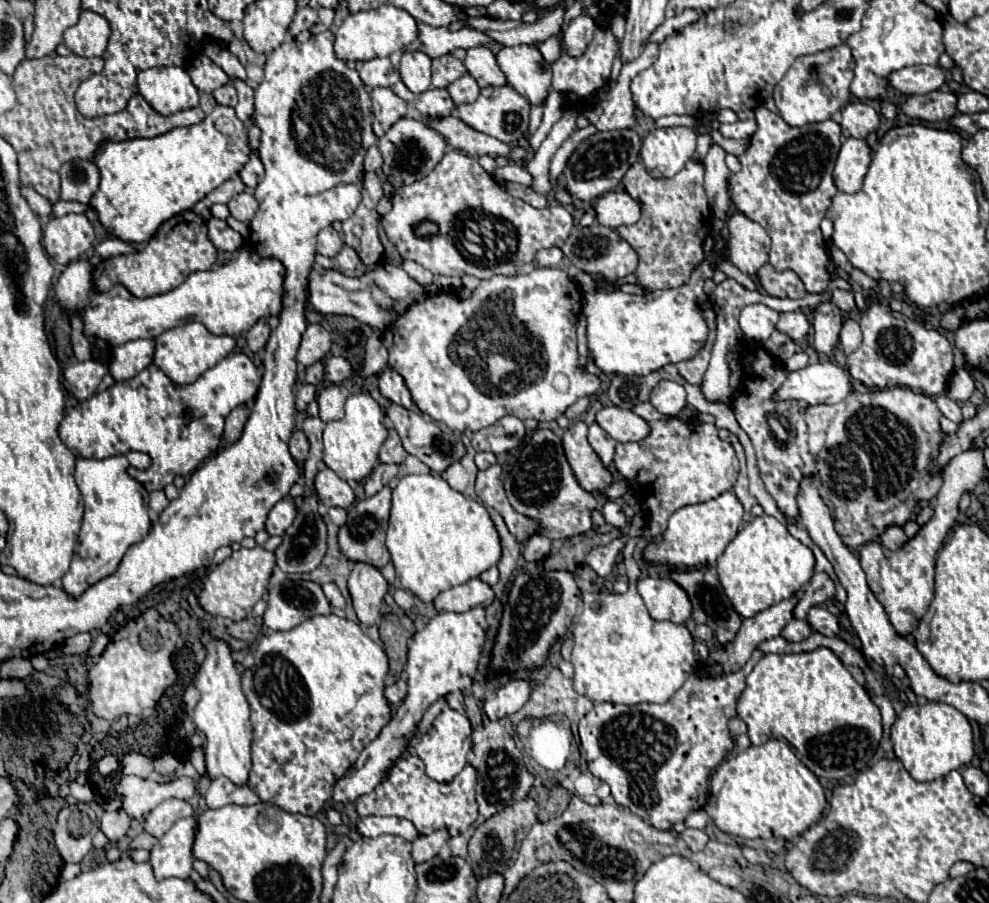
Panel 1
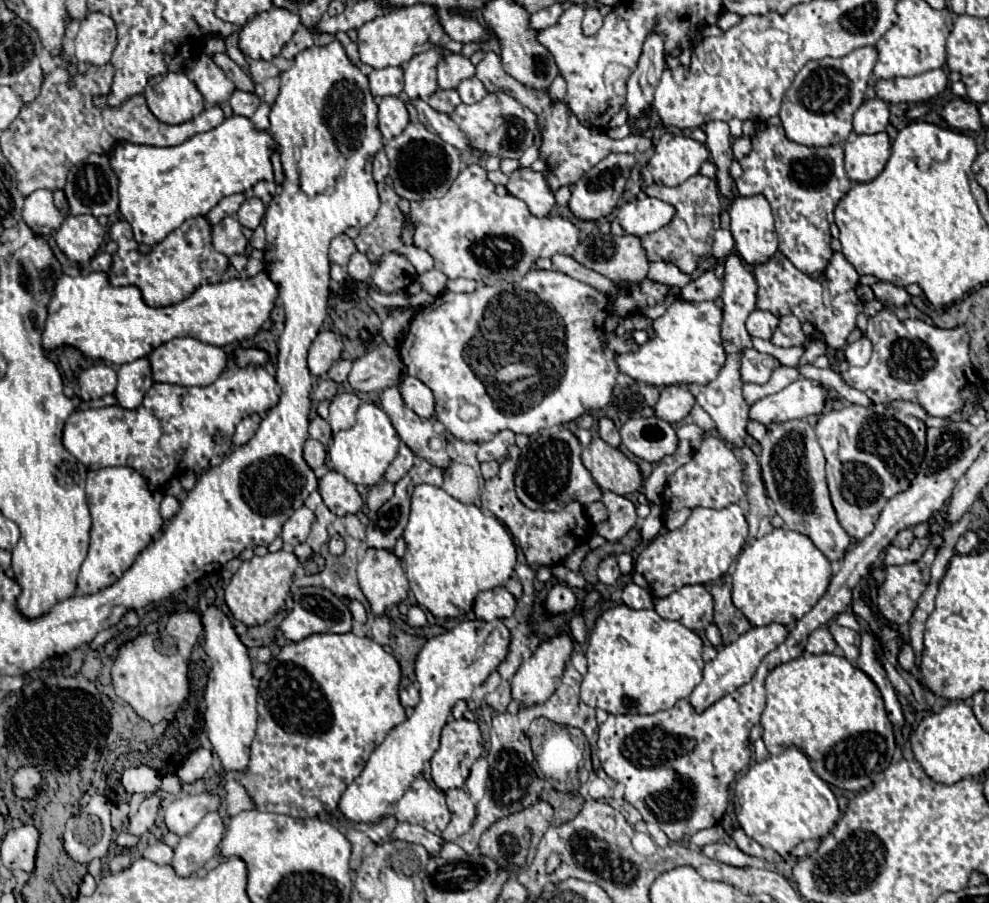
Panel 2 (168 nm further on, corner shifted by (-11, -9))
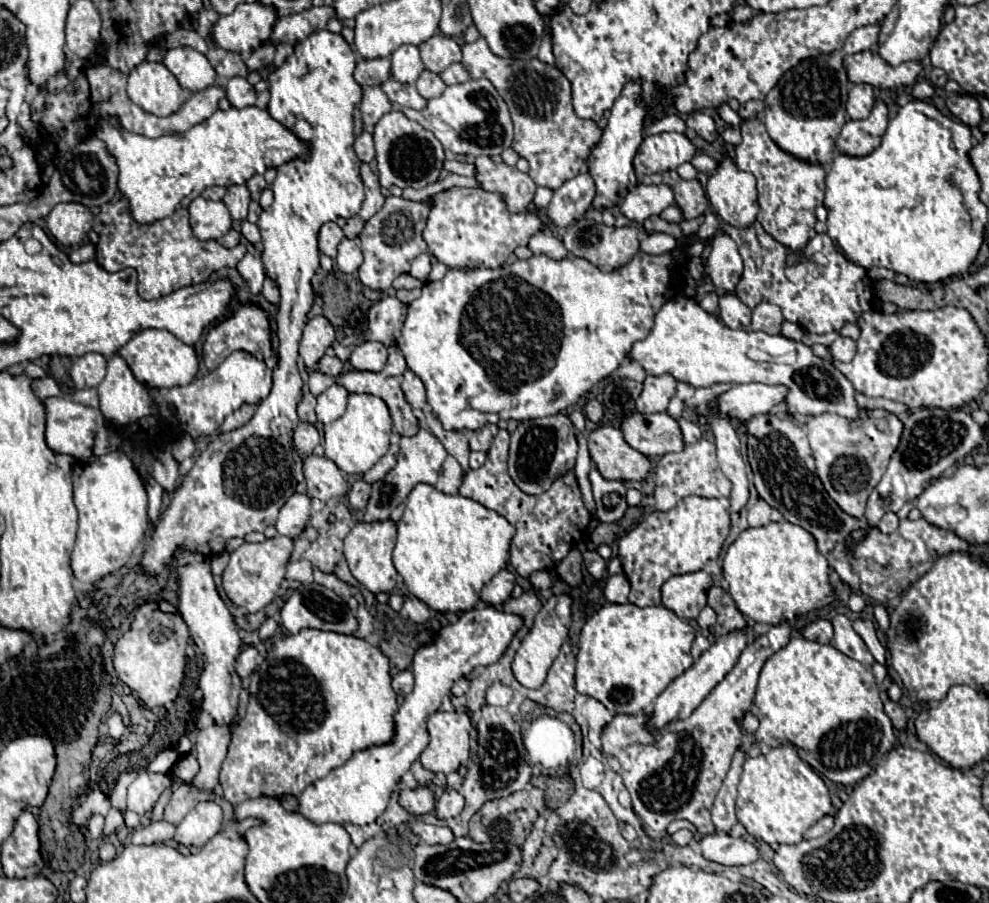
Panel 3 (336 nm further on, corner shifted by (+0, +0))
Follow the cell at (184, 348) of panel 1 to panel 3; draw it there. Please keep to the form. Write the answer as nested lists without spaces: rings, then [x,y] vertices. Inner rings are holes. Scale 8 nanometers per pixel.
[[[145,329],[135,333],[127,345],[119,349],[119,355],[125,359],[129,365],[131,373],[135,379],[147,387],[177,387],[177,385],[189,385],[193,381],[197,369],[199,369],[199,359],[197,353],[191,345],[179,341],[175,335],[169,331],[159,331],[159,329]]]

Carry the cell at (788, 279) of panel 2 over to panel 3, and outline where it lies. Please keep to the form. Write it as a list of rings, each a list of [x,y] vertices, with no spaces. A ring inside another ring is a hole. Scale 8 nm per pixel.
[[[759,221],[745,229],[723,225],[723,231],[733,237],[743,257],[745,269],[735,287],[735,295],[749,309],[761,301],[773,303],[781,309],[785,321],[797,323],[809,333],[839,331],[845,323],[859,325],[857,317],[871,310],[871,300],[863,296],[867,286],[863,282],[867,271],[859,265],[853,265],[825,233],[815,235],[801,255],[793,253],[789,247],[781,245],[769,233],[765,233]]]

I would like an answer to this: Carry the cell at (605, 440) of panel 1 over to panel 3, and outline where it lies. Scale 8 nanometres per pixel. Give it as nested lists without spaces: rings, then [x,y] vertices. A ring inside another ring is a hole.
[[[597,399],[587,401],[587,405],[585,405],[585,417],[591,419],[593,423],[599,423],[601,417],[603,417],[603,405]]]

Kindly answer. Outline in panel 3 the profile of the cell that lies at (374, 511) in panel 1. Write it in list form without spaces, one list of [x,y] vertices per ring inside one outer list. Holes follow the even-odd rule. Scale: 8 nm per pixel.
[[[423,427],[413,437],[401,437],[401,449],[397,455],[397,465],[385,475],[385,479],[371,485],[371,499],[367,503],[363,521],[383,521],[391,515],[391,511],[399,503],[403,503],[407,499],[407,495],[411,493],[411,489],[415,485],[419,485],[419,483],[435,485],[445,457],[447,457],[447,451],[441,445],[441,441],[431,431],[427,431]]]

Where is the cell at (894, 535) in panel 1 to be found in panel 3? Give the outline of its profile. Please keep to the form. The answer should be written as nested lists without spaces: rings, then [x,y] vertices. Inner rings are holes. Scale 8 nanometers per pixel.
[[[885,513],[885,517],[879,521],[877,527],[879,527],[883,533],[893,533],[893,531],[897,529],[897,525],[899,525],[897,515],[895,515],[895,513]]]

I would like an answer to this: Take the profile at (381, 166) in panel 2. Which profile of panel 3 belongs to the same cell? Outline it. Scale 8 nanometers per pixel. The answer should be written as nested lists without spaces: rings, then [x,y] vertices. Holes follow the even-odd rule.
[[[363,131],[361,135],[357,135],[353,147],[355,147],[355,153],[357,153],[357,157],[359,157],[361,161],[371,163],[371,161],[375,159],[375,147],[373,147],[373,137],[371,137],[371,133]]]

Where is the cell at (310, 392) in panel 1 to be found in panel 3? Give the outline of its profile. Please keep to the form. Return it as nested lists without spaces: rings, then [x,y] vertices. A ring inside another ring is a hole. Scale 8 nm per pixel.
[[[329,353],[319,361],[319,371],[329,373],[329,375],[339,375],[343,371],[343,367],[345,367],[345,363],[339,357],[329,355]]]

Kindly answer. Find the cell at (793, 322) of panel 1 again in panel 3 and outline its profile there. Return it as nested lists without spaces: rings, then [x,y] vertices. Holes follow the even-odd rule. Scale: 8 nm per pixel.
[[[759,303],[755,309],[753,309],[753,315],[751,315],[751,325],[749,329],[751,331],[765,331],[765,333],[781,333],[781,325],[783,325],[783,315],[781,315],[781,309],[773,303]]]

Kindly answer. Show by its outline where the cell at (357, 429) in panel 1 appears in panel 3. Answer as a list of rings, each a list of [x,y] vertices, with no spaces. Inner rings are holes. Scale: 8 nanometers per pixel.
[[[351,393],[345,415],[325,427],[325,455],[345,473],[363,475],[387,453],[391,429],[393,421],[383,399],[367,393]]]

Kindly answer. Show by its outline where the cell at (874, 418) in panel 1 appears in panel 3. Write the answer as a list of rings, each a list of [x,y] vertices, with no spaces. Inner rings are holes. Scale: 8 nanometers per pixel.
[[[861,409],[859,419],[847,421],[833,413],[823,413],[807,421],[807,435],[817,463],[817,475],[833,501],[849,515],[861,519],[869,491],[879,483],[885,467],[899,445],[903,423],[889,411]]]

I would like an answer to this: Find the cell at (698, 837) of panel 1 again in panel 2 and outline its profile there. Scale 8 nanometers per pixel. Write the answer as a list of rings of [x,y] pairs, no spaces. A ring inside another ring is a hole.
[[[714,842],[714,844],[708,844],[702,848],[702,852],[708,856],[708,858],[714,858],[718,862],[724,862],[724,864],[730,864],[730,866],[750,866],[752,864],[752,858],[744,852],[740,852],[736,846],[730,846],[730,844],[722,844],[722,842]]]

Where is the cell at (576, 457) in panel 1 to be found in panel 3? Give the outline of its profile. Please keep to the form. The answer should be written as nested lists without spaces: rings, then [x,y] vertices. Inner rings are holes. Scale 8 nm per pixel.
[[[601,425],[591,431],[589,453],[605,479],[643,481],[651,469],[649,457],[635,451],[617,427]]]

